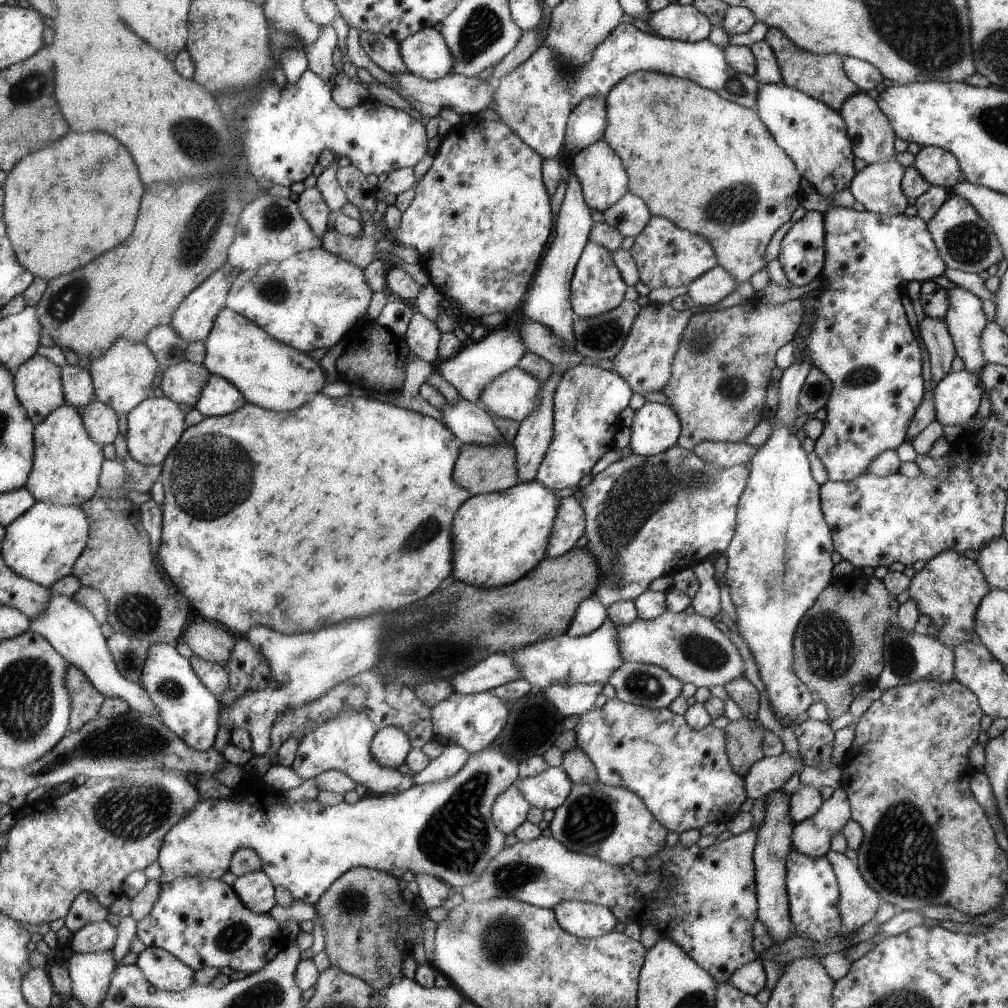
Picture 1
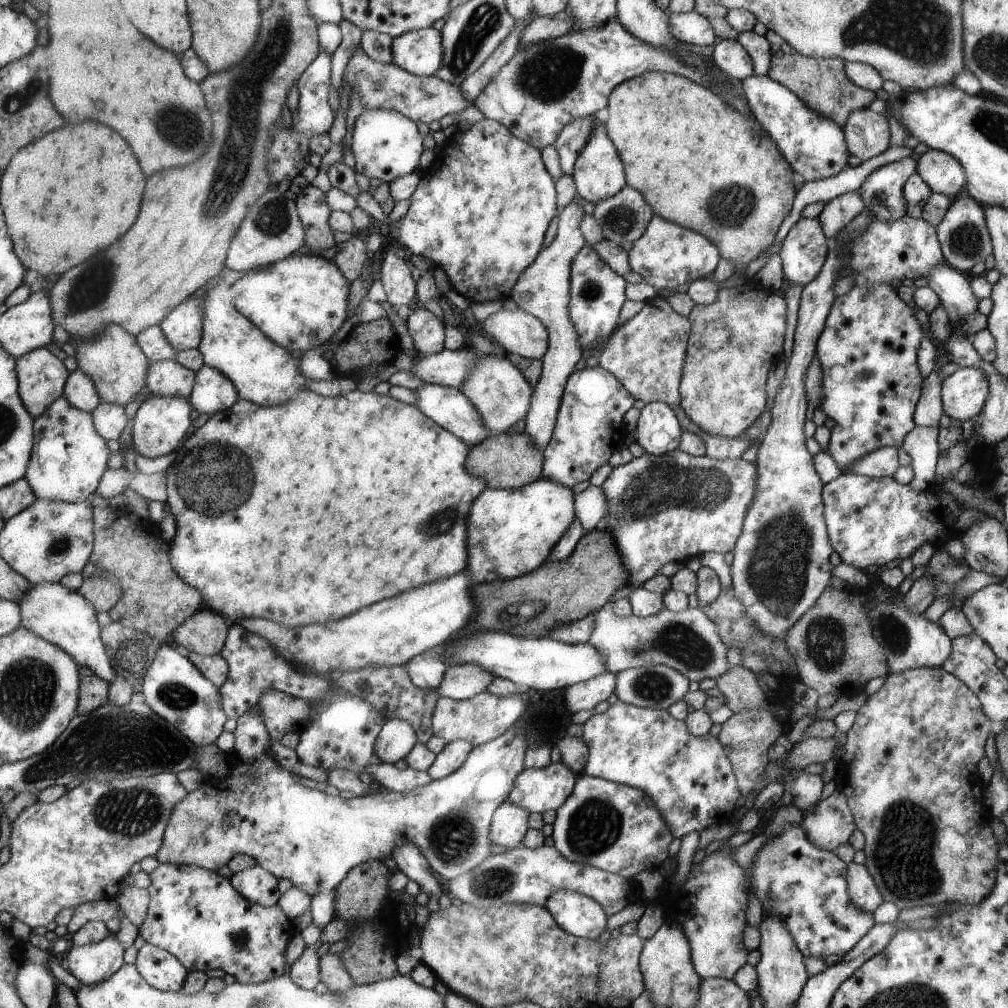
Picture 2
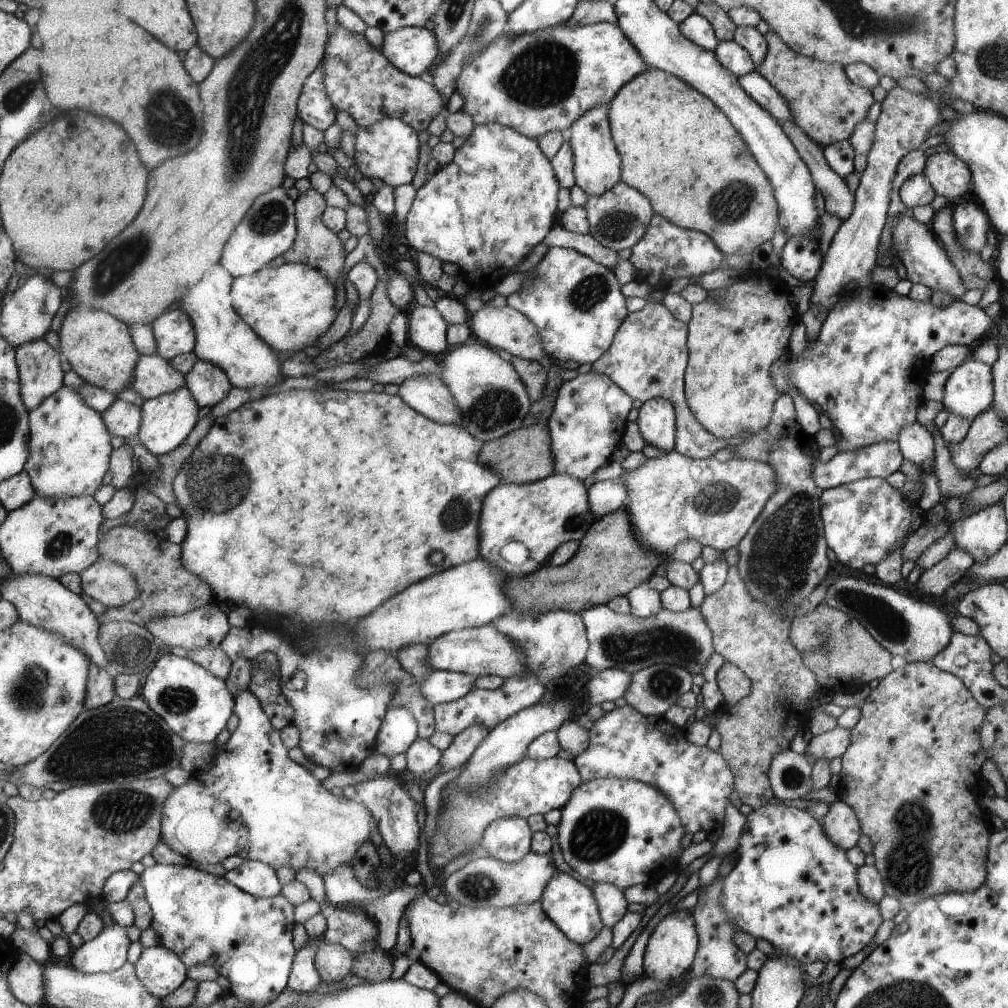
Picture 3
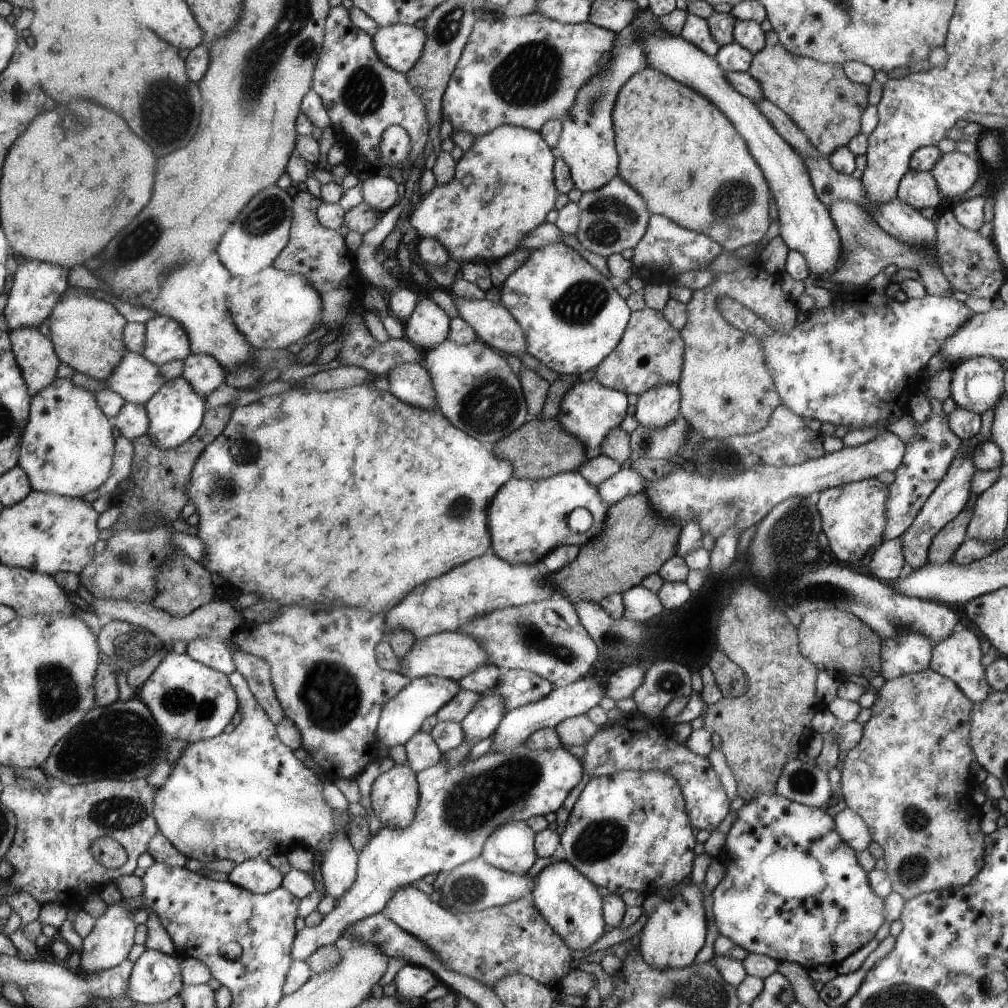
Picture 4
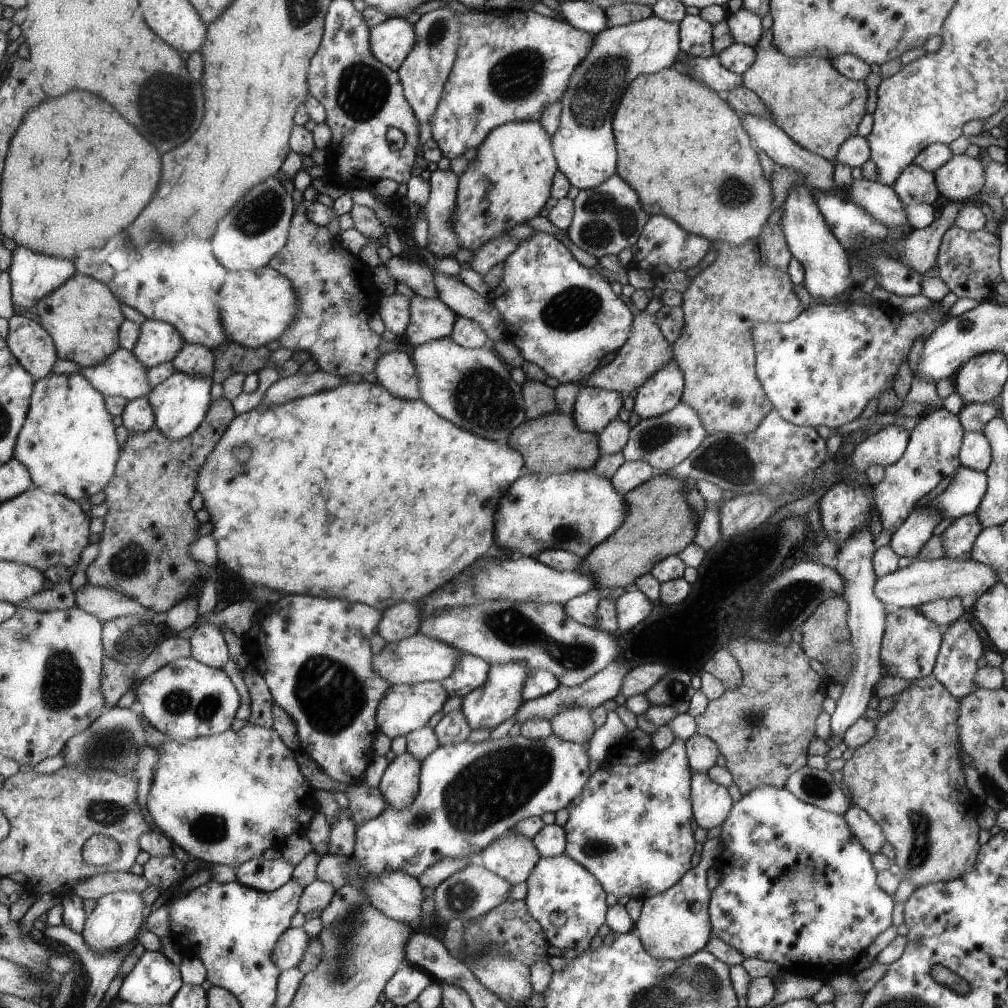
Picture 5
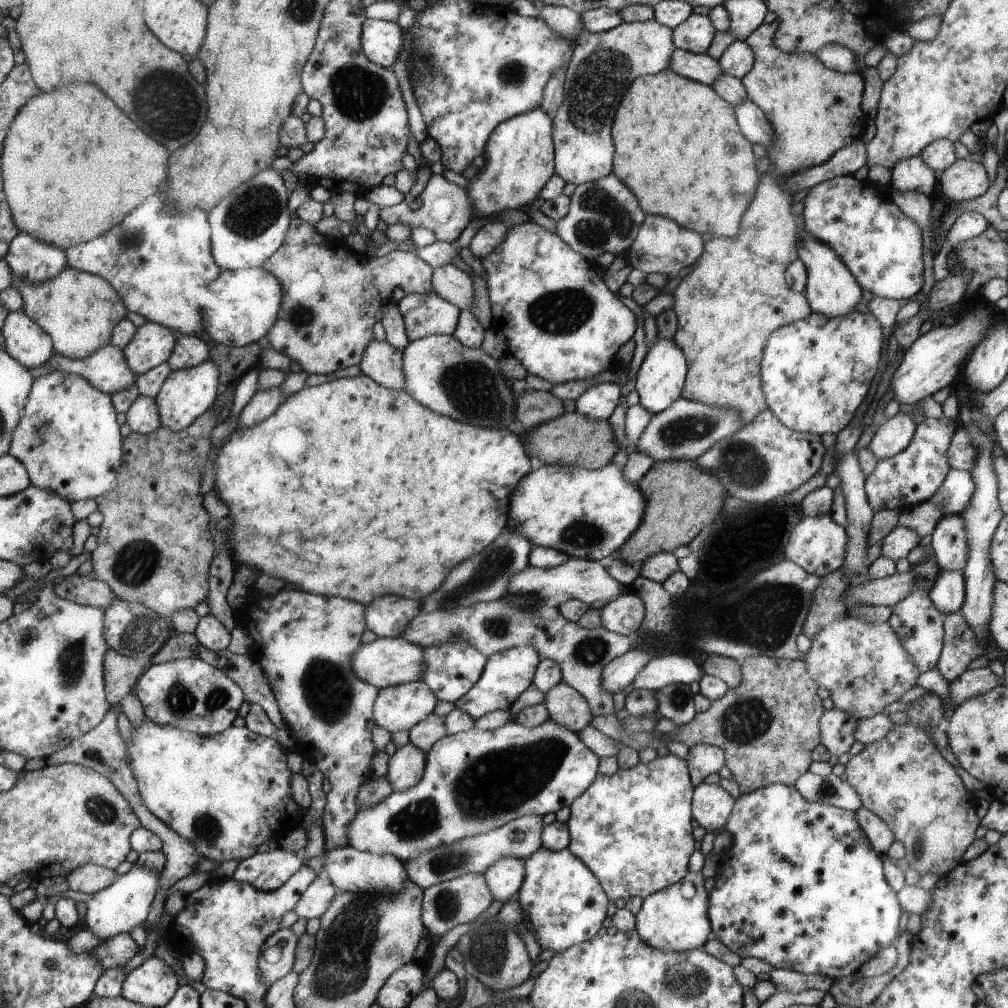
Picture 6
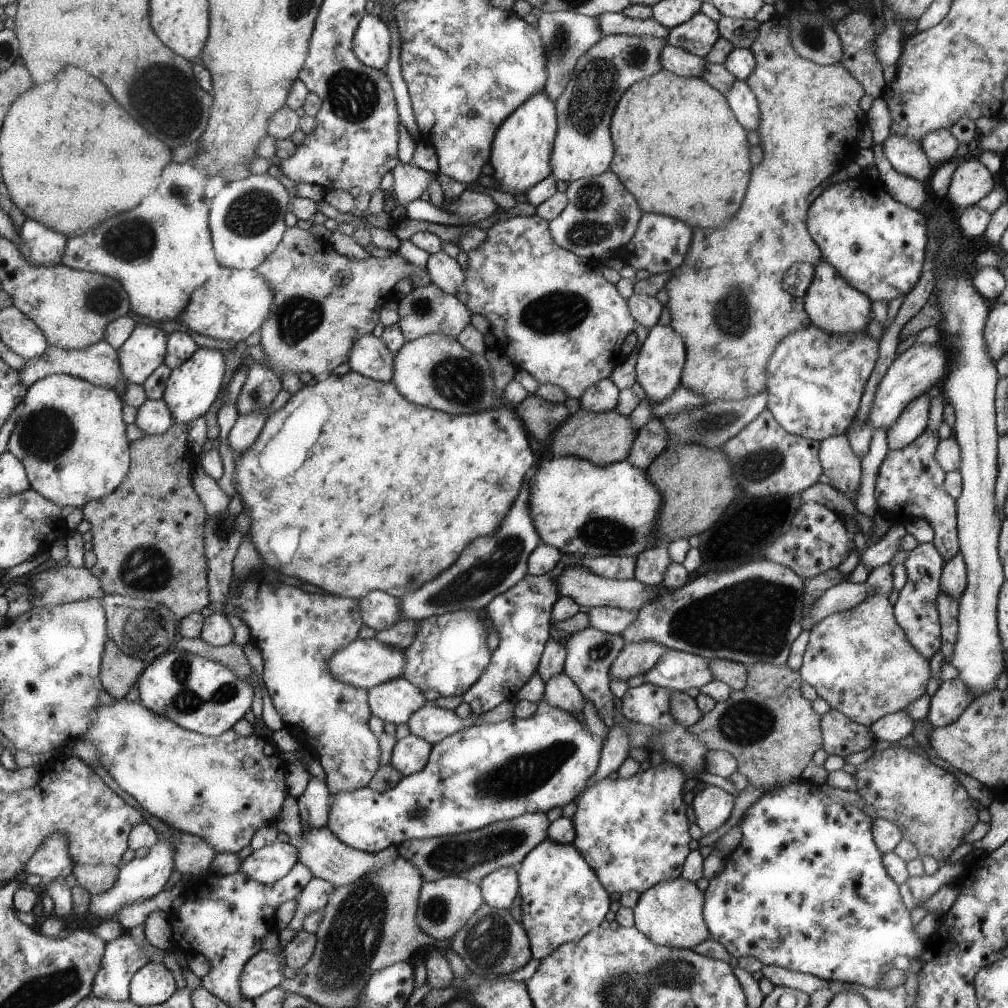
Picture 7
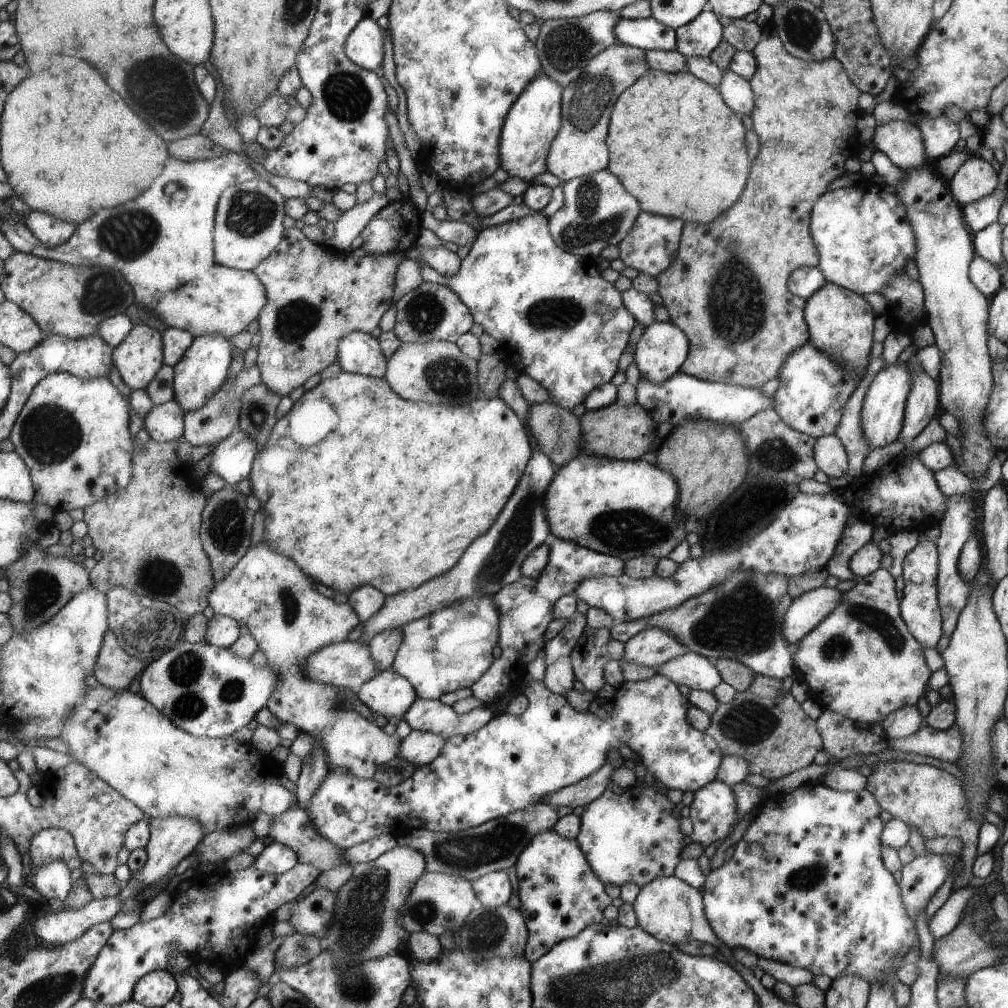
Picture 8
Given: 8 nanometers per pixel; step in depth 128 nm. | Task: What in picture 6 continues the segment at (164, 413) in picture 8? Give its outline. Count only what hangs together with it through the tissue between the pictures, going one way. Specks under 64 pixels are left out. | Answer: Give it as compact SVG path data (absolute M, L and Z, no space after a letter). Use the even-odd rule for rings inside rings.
M141 395L124 412L125 423L136 433L147 434L160 425L158 408L154 398Z

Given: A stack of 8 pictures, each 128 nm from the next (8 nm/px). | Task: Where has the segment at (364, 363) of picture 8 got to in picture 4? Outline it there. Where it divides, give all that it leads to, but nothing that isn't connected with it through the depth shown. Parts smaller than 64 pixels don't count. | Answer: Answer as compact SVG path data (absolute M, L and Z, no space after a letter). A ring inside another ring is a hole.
M400 364L385 374L388 391L400 401L422 409L438 410L434 386L421 364Z

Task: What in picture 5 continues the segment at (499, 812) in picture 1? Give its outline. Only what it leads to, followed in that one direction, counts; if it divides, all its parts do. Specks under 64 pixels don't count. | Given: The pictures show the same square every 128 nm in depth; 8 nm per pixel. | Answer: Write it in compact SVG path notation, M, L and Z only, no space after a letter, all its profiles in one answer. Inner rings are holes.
M508 833L483 847L476 860L513 886L526 880L539 857L532 839L521 833Z

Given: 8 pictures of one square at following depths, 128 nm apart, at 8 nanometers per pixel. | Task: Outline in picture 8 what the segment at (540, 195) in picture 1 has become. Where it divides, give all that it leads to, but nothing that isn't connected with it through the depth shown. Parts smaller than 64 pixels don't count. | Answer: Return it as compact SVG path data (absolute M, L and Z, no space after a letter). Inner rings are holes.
M542 70L537 77L530 80L530 84L511 106L498 142L499 158L502 161L500 168L508 176L517 176L529 185L546 171L546 156L561 126L562 90L563 87L552 81Z

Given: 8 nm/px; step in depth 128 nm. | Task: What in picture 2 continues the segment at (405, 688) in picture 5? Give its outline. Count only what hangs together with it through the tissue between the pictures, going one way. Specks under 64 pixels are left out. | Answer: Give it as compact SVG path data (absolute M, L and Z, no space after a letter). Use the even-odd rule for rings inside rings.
M476 664L451 665L446 667L442 682L436 690L442 697L463 700L485 691L494 678L495 676ZM386 719L378 732L375 756L383 764L392 765L399 759L405 759L416 742L414 728L407 721Z

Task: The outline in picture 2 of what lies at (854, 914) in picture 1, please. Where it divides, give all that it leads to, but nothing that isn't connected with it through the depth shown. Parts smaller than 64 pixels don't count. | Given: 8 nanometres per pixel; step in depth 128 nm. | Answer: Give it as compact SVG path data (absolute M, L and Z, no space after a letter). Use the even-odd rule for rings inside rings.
M846 864L847 892L851 904L866 913L873 913L875 908L883 902L874 880L869 876L867 869L860 864Z

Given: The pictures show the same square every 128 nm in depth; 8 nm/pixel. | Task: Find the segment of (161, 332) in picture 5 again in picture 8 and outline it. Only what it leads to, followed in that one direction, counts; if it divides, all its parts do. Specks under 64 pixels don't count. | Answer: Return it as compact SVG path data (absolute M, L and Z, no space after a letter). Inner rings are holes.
M145 324L133 326L123 342L114 348L114 364L120 370L125 385L131 390L144 389L164 364L162 360L162 334Z

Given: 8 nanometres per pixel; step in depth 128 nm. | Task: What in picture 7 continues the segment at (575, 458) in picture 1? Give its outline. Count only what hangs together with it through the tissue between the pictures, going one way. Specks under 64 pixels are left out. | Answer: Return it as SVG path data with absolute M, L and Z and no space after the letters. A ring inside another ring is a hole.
M607 377L587 387L578 398L578 402L580 407L586 411L594 413L613 411L617 404L618 392L618 388L611 382L611 379Z

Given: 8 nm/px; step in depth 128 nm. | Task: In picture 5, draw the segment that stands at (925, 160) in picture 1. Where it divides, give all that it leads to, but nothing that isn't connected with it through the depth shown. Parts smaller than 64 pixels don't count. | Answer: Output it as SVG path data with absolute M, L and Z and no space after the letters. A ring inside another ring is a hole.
M965 153L953 155L933 173L938 191L951 202L963 202L963 198L971 198L982 190L983 166Z

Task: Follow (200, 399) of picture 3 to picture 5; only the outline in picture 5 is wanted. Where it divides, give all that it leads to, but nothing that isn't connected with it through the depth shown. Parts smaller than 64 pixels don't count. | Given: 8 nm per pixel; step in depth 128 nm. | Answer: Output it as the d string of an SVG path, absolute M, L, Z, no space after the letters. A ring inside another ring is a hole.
M184 342L171 361L175 371L194 377L210 377L213 372L214 356L211 349L203 345Z

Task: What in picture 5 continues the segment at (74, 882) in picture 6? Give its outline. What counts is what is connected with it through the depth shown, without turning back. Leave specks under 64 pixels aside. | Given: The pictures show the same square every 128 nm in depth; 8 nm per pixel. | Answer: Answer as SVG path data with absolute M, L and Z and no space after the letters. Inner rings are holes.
M123 871L99 873L74 888L73 894L83 898L100 899L115 891L141 891L148 886L143 875L134 875Z

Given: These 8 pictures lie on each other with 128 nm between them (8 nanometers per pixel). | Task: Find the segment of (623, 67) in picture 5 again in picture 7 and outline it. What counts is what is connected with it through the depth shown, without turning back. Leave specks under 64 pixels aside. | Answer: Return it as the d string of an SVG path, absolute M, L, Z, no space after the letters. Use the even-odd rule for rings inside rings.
M628 34L603 35L595 44L587 47L577 58L569 80L554 102L557 109L557 134L554 136L553 152L550 156L550 168L556 180L566 183L601 175L610 168L614 158L614 143L610 136L610 120L618 100L631 84L638 80L654 75L662 69L660 53L667 46L665 39L654 36L635 36Z

